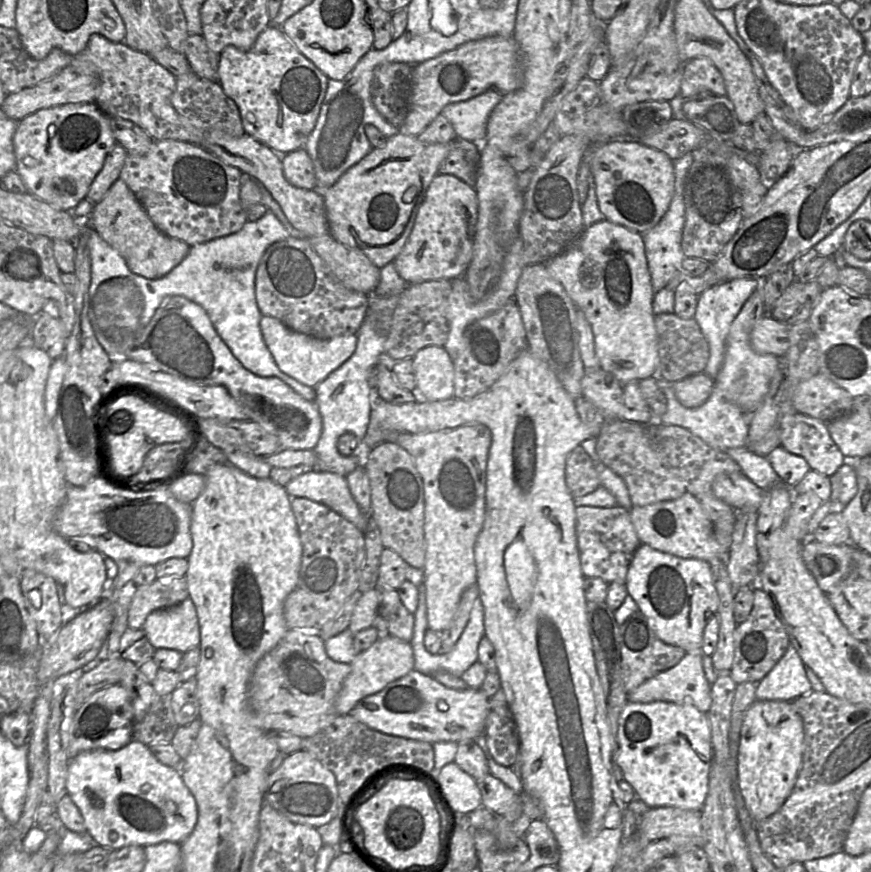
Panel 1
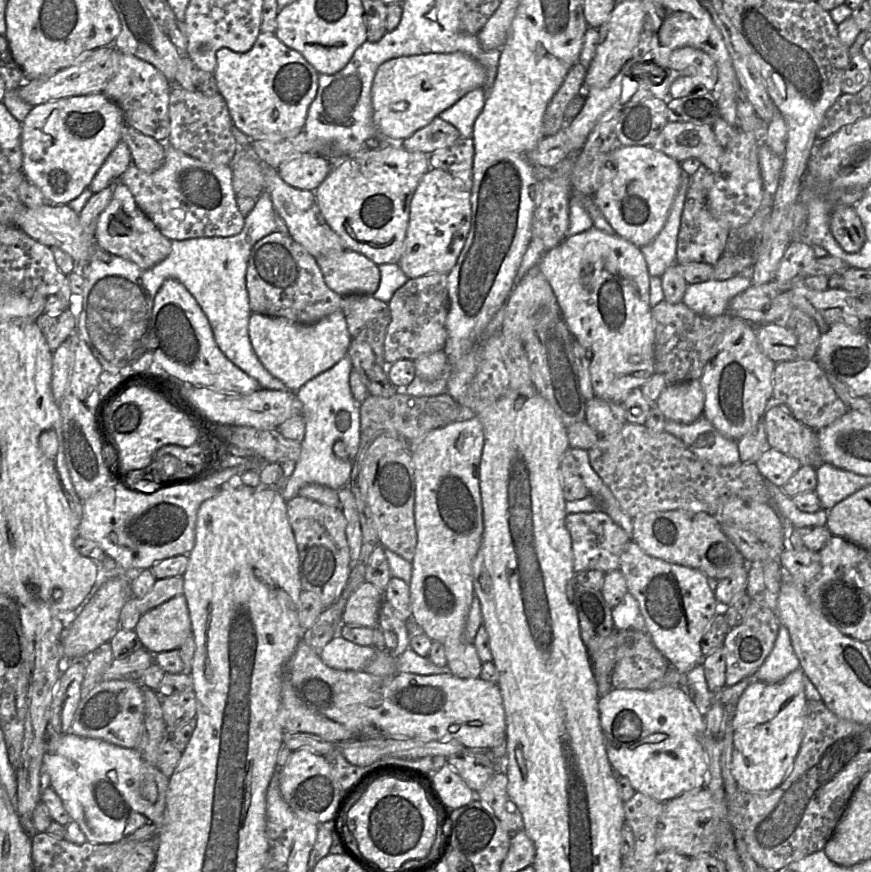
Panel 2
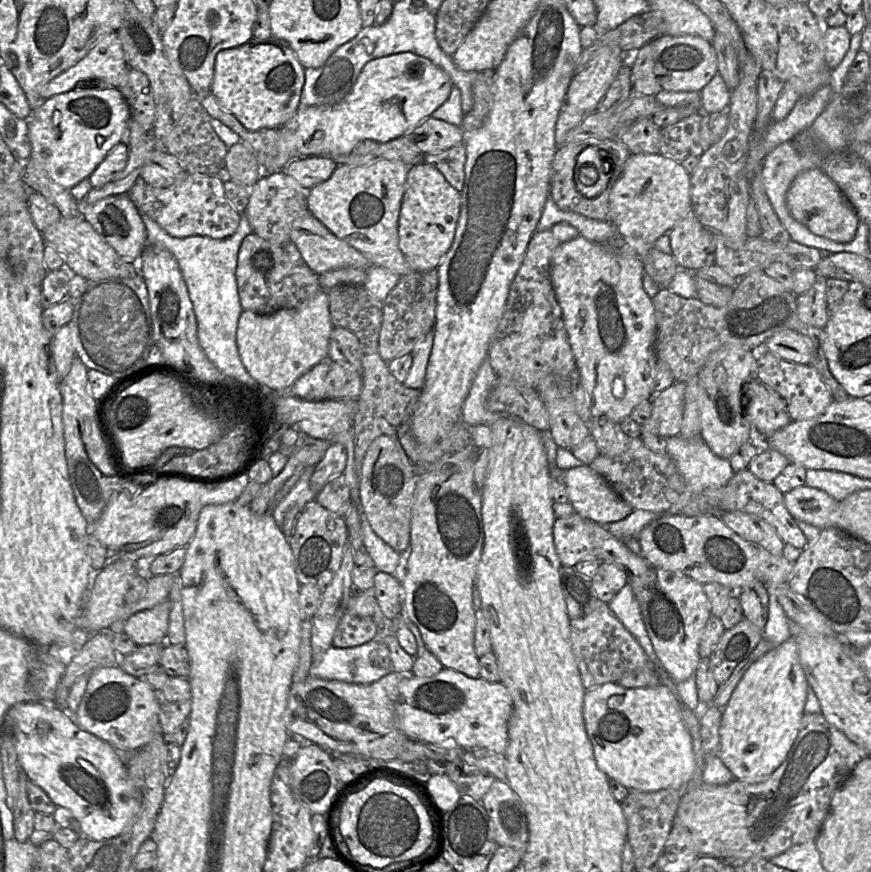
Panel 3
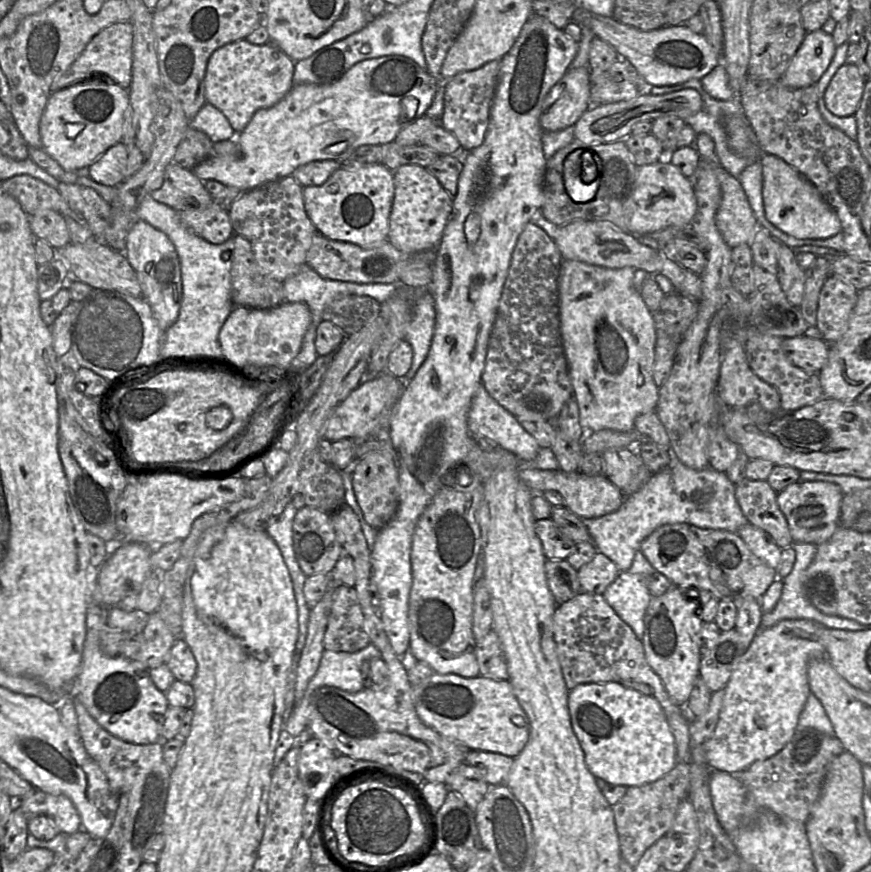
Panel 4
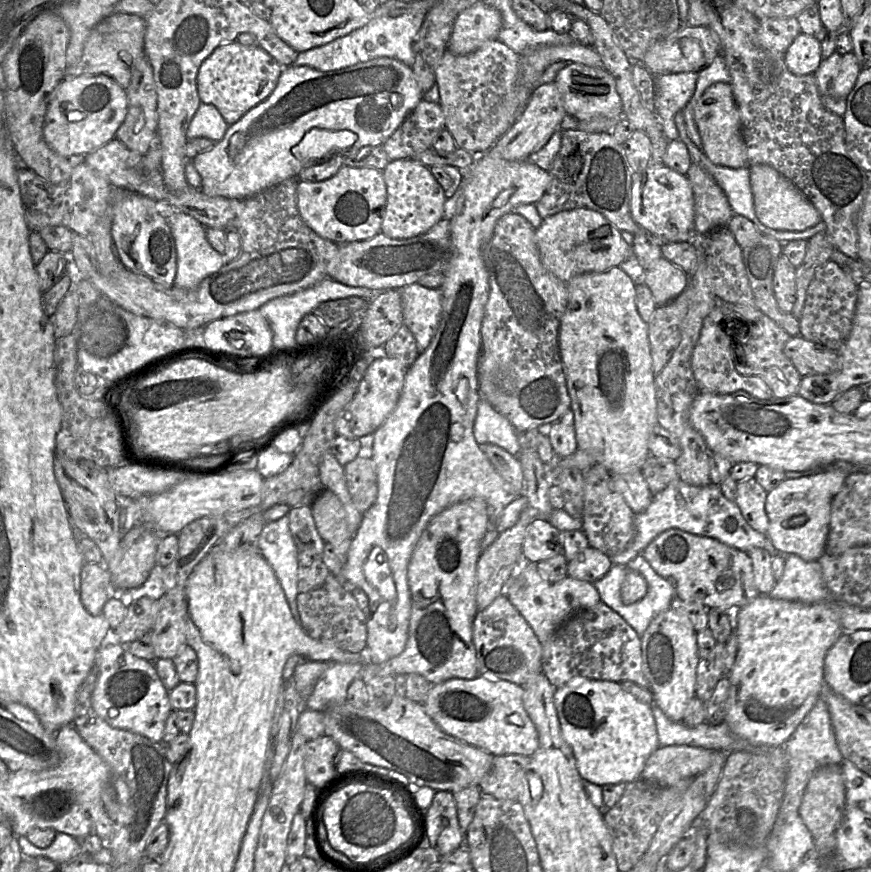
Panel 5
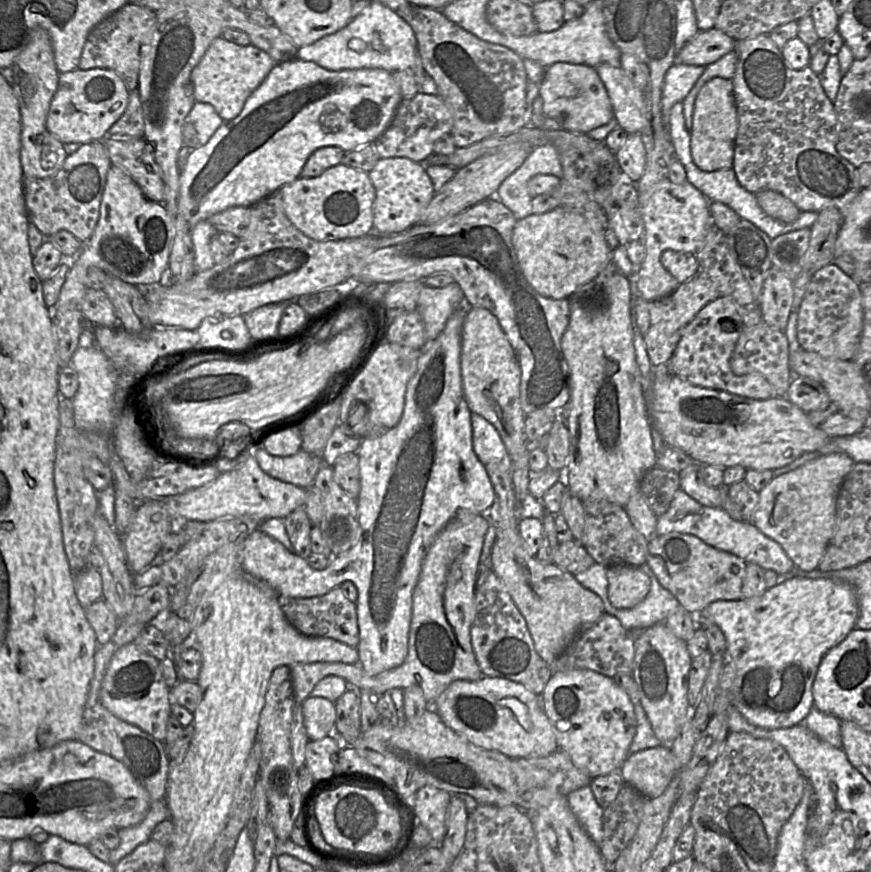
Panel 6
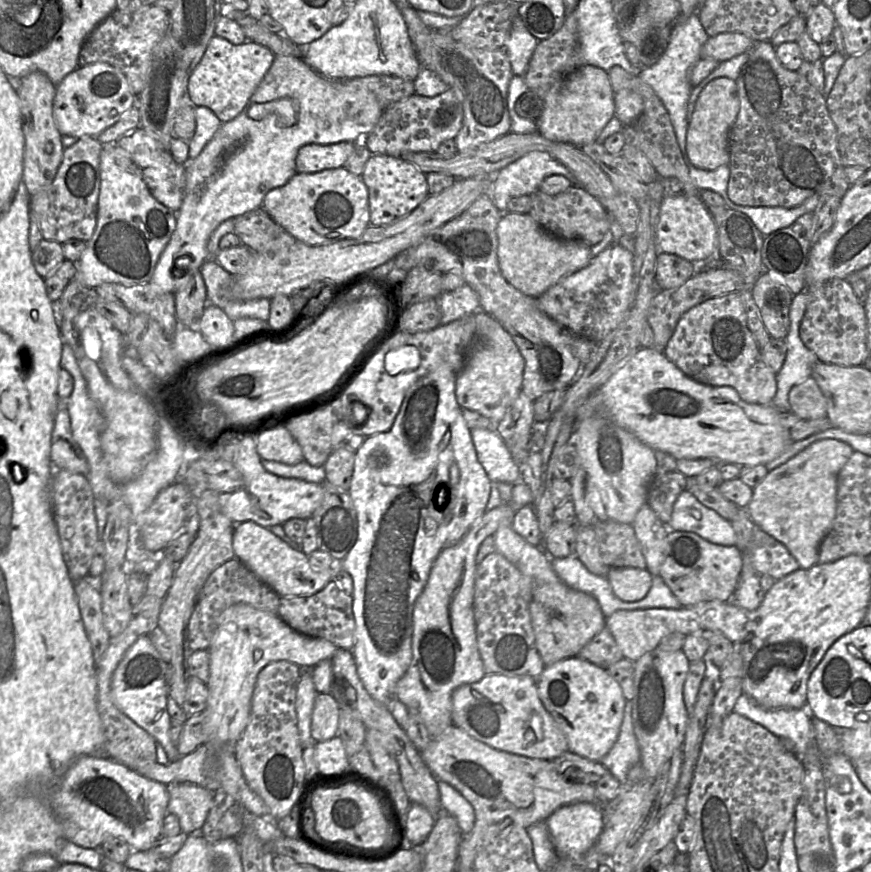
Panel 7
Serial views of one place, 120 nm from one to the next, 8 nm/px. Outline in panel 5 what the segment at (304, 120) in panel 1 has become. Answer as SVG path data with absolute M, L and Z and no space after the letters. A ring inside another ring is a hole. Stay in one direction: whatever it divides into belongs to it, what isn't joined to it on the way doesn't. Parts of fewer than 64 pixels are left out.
M238 41L222 43L199 67L198 96L201 103L215 106L226 123L232 125L273 92L283 70L284 66L259 46L245 46Z

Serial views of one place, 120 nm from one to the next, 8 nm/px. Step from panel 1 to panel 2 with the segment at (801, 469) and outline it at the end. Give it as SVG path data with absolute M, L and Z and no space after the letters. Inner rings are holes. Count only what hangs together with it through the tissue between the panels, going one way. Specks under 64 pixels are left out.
M768 447L755 464L767 481L779 487L782 487L802 466L797 459L772 447Z

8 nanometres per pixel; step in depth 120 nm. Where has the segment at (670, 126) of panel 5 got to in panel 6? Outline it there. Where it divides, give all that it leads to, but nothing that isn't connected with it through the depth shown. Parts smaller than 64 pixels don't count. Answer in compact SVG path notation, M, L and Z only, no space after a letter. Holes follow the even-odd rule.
M675 63L666 73L662 96L663 119L669 131L669 112L675 103L683 102L706 67Z

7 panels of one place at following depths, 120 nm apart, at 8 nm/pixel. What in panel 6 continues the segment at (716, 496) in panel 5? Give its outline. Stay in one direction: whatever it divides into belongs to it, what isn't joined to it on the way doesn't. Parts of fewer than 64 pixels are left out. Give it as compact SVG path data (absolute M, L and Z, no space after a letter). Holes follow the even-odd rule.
M679 489L669 509L657 519L657 536L671 532L695 535L706 544L742 558L746 563L752 562L765 570L773 570L779 576L791 573L796 569L793 561L783 548L774 540L764 535L752 523L736 521L721 507L713 508L700 504L685 491Z

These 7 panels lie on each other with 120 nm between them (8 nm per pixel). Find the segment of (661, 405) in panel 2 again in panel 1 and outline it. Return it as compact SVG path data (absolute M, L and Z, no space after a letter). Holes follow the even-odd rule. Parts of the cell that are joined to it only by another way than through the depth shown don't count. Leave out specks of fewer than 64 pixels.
M705 372L673 383L677 400L686 408L697 408L703 405L714 389L714 379Z

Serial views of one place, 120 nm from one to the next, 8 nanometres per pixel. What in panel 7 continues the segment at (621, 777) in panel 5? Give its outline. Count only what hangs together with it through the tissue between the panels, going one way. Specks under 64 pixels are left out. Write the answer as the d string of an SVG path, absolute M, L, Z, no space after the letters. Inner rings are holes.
M572 657L546 666L537 690L545 709L564 732L569 751L600 762L616 743L623 722L626 699L620 685L606 669Z

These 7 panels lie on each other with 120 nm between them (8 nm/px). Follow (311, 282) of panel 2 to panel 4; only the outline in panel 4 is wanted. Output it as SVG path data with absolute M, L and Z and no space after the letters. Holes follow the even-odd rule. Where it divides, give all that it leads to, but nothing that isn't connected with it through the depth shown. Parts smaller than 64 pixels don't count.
M233 234L231 253L232 303L234 307L271 309L284 302L283 282L261 273L250 242Z

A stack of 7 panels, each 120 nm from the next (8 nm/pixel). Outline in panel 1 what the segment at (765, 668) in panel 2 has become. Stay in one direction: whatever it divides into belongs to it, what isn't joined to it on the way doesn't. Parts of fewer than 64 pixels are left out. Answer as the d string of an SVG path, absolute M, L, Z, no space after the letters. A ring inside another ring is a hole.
M790 644L783 657L758 683L756 699L794 701L812 692L805 673L805 664Z

